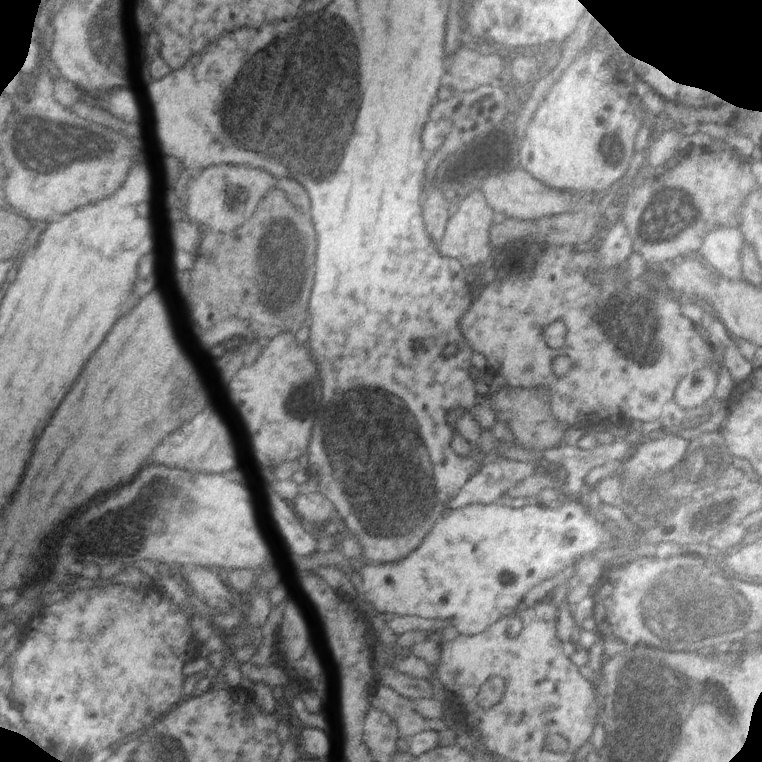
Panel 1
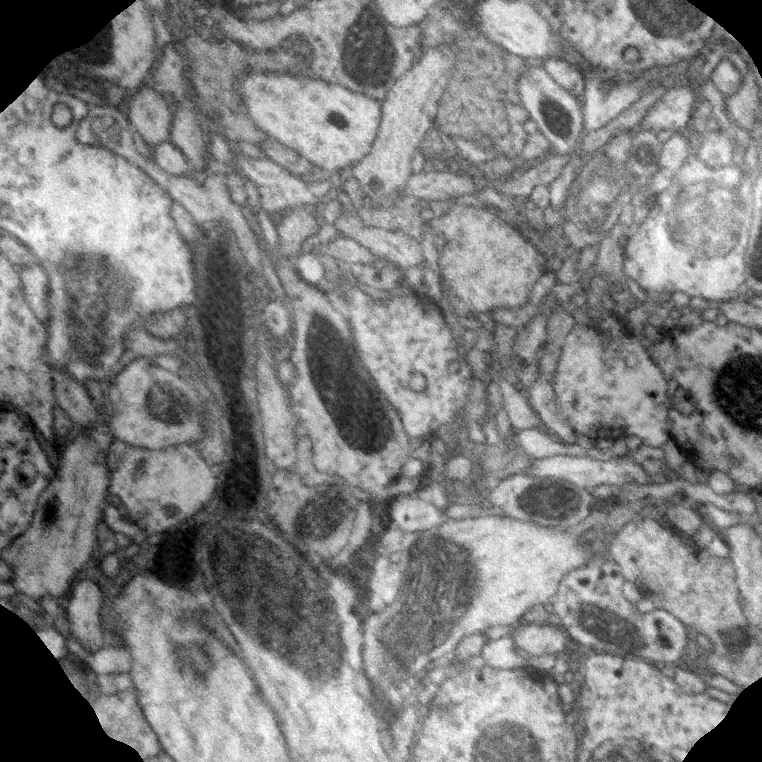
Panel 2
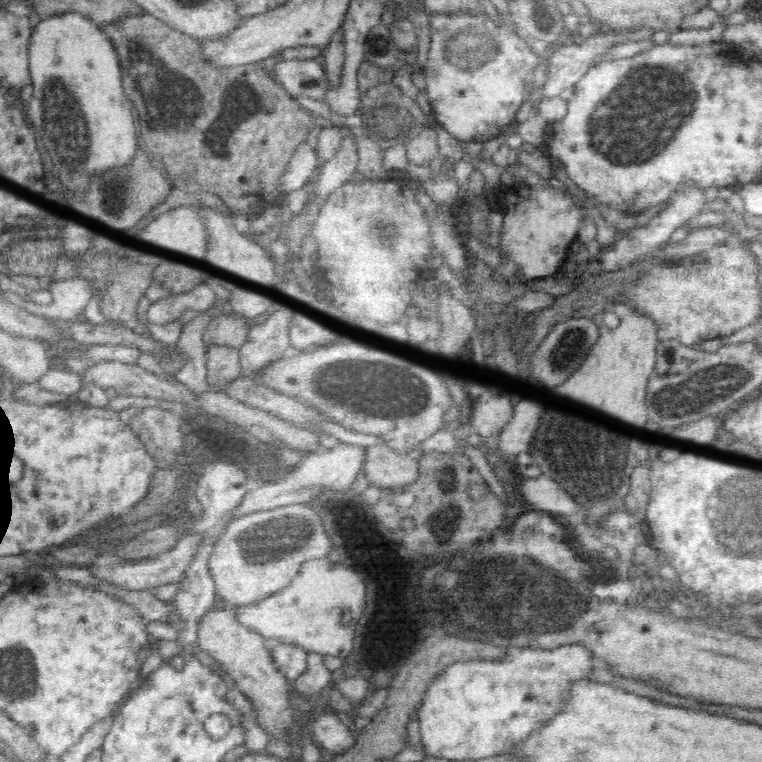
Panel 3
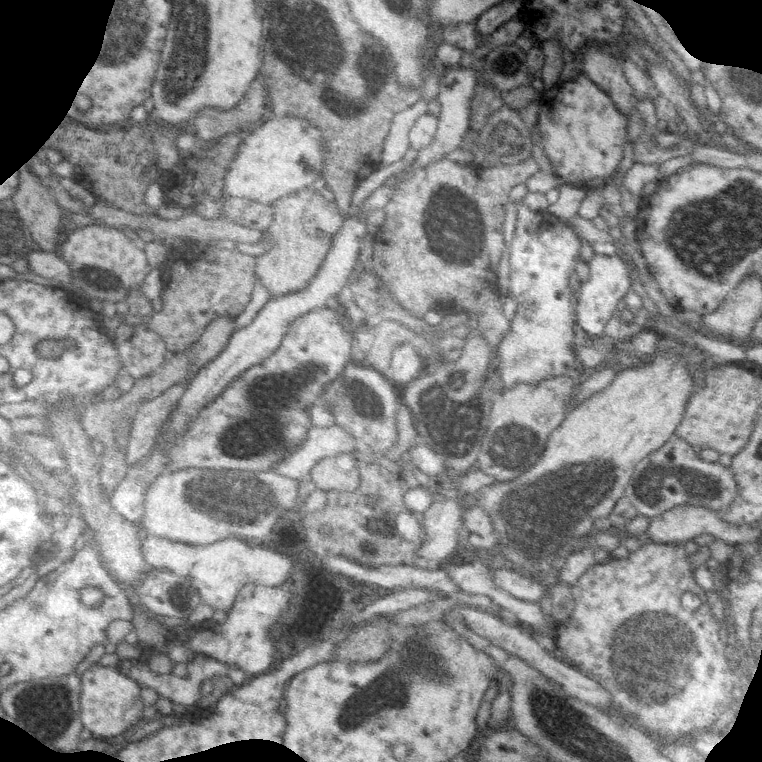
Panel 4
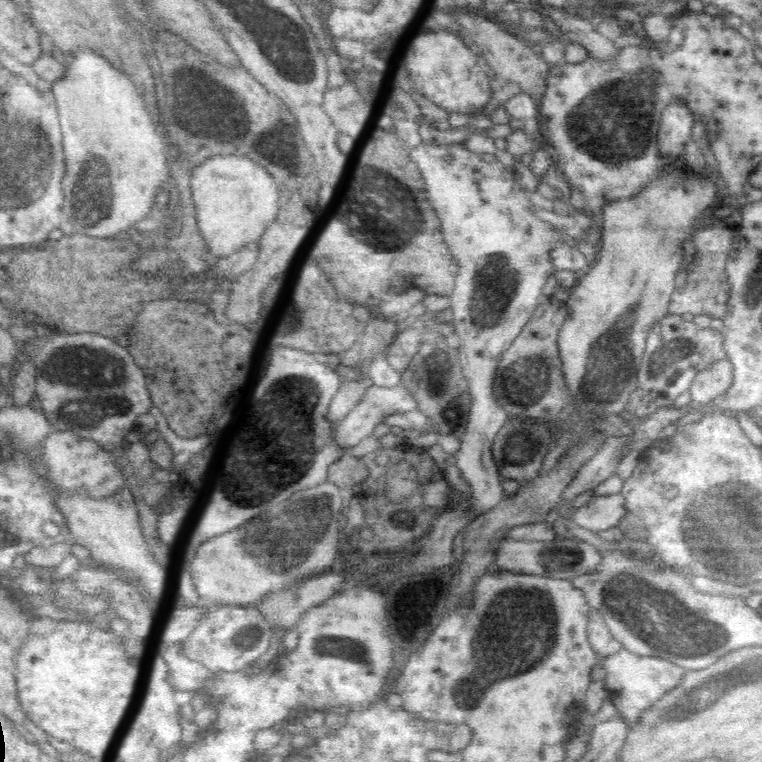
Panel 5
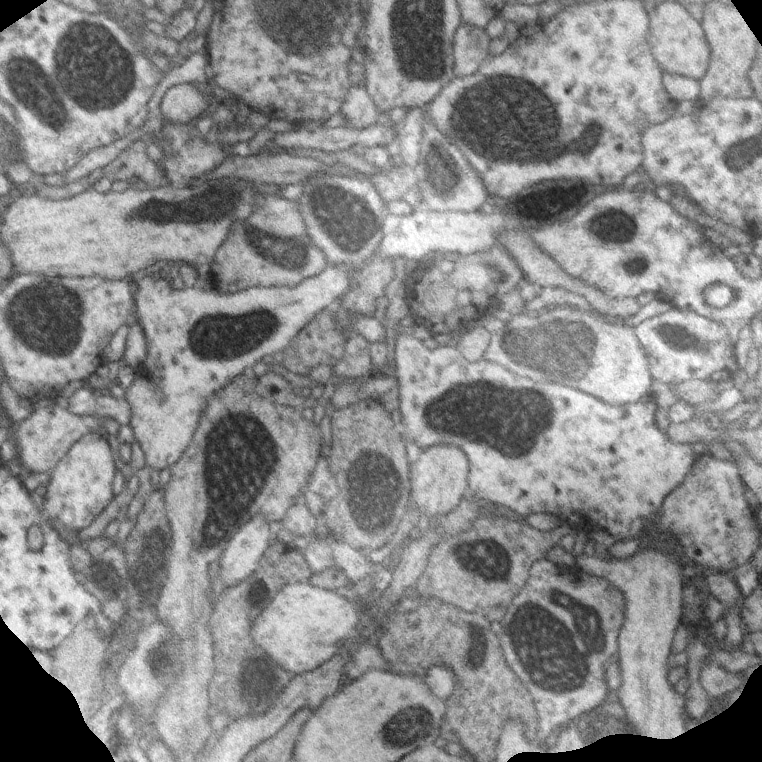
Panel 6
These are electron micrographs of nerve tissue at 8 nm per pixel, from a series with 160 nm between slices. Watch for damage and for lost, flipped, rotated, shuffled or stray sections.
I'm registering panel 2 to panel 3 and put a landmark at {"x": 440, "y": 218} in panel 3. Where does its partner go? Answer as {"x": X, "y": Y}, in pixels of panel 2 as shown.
{"x": 559, "y": 310}

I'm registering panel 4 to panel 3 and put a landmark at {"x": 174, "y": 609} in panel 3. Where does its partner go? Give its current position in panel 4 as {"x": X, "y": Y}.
{"x": 99, "y": 518}

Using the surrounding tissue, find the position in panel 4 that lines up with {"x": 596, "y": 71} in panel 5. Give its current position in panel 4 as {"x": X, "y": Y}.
{"x": 710, "y": 188}

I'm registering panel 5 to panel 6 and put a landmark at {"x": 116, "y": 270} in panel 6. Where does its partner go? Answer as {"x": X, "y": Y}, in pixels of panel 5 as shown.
{"x": 613, "y": 220}

